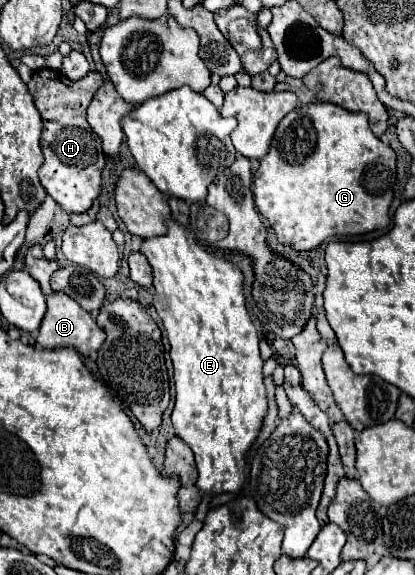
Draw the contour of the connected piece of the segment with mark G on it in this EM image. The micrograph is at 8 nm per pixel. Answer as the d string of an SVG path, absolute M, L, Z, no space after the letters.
M312 102L292 110L278 124L270 150L254 174L254 200L282 244L312 250L330 236L356 236L386 228L390 224L394 182L396 152L372 134L364 114L352 114L328 102Z

